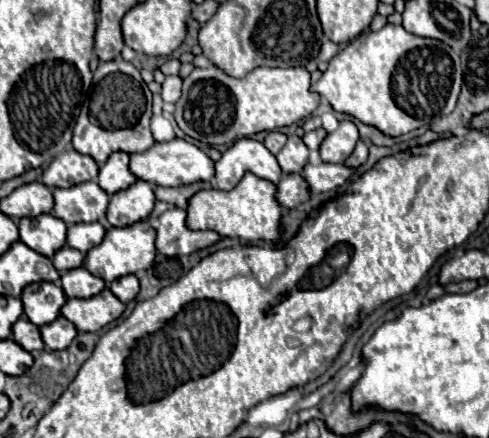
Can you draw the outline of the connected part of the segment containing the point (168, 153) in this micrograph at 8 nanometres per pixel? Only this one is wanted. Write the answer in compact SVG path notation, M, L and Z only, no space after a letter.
M176 137L172 141L154 143L150 149L146 149L142 153L132 153L130 171L138 179L144 179L152 185L178 187L178 185L188 185L194 181L208 181L210 177L214 177L214 161L202 149L198 149L194 143L188 143L188 141Z

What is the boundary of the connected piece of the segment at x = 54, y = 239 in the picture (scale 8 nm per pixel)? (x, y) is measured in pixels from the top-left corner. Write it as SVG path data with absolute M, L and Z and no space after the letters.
M50 213L38 217L22 217L18 221L18 229L20 241L40 255L52 257L56 249L66 245L66 223Z

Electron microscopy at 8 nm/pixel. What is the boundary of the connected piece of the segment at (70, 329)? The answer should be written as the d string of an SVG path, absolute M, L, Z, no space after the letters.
M58 317L56 321L40 327L42 341L48 349L66 349L76 337L76 333L76 327L66 317Z

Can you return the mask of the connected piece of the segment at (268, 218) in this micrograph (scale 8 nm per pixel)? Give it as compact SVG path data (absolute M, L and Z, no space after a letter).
M246 173L242 181L232 191L220 189L202 189L188 199L186 207L186 225L188 229L210 229L218 235L242 239L244 243L252 241L278 241L278 225L282 217L280 205L276 205L276 185L264 181L252 173Z

